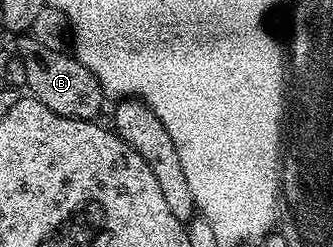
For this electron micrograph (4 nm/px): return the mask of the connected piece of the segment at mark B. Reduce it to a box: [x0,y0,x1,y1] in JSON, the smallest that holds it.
[16,36,107,121]

